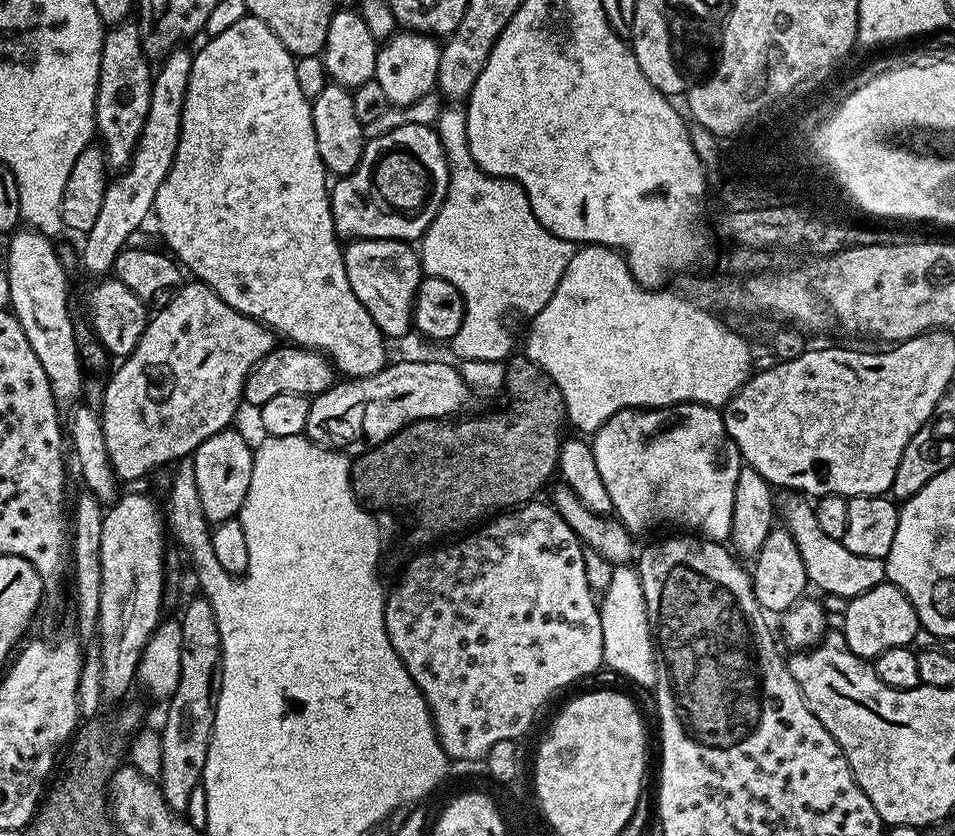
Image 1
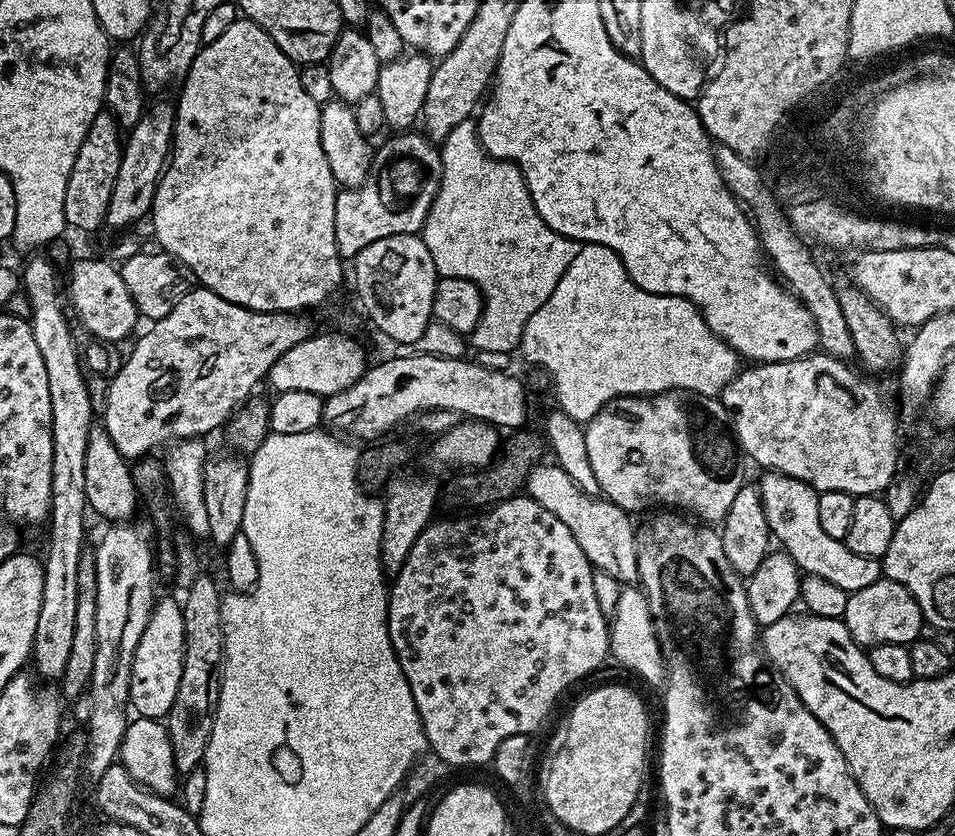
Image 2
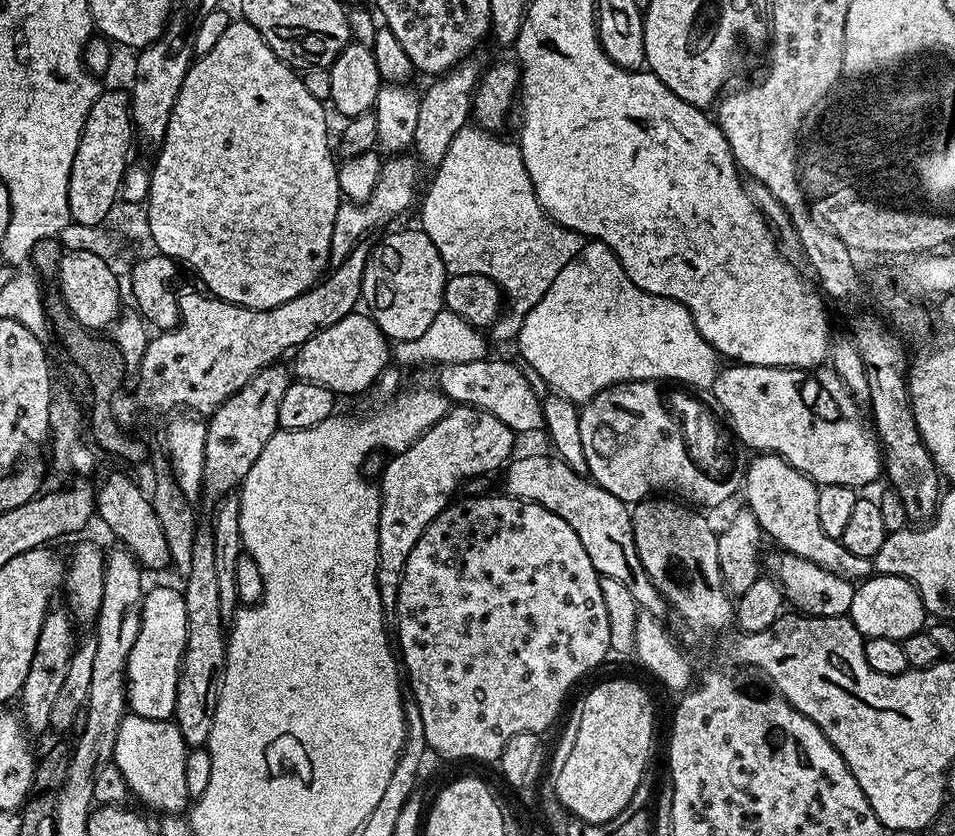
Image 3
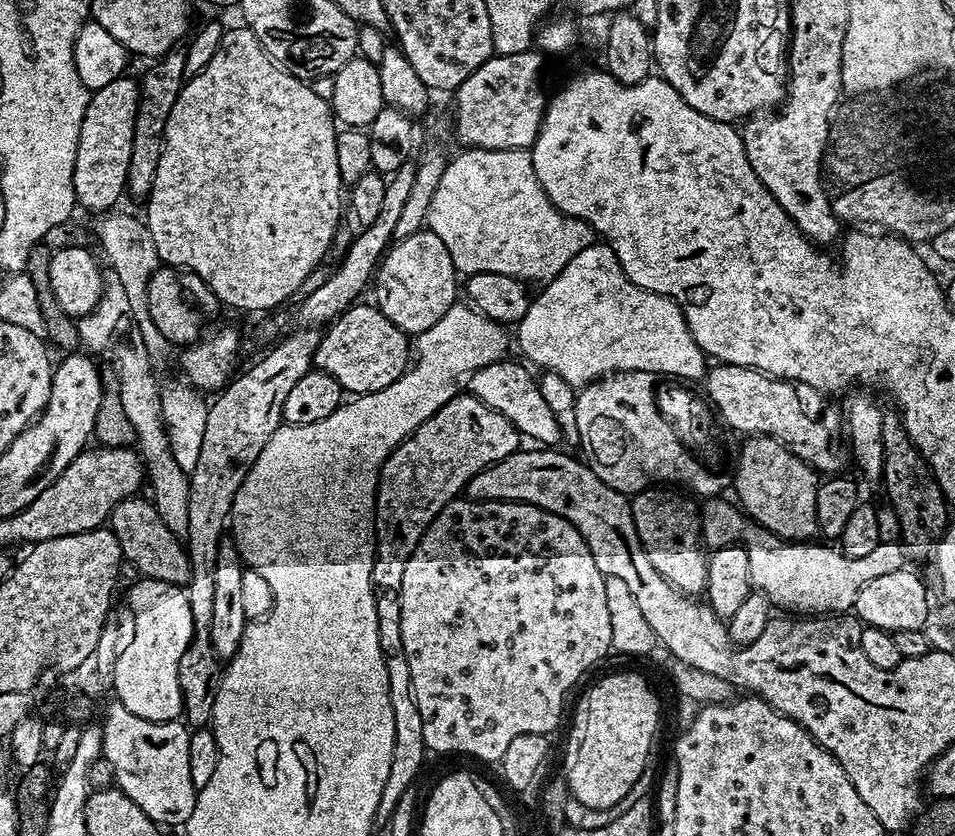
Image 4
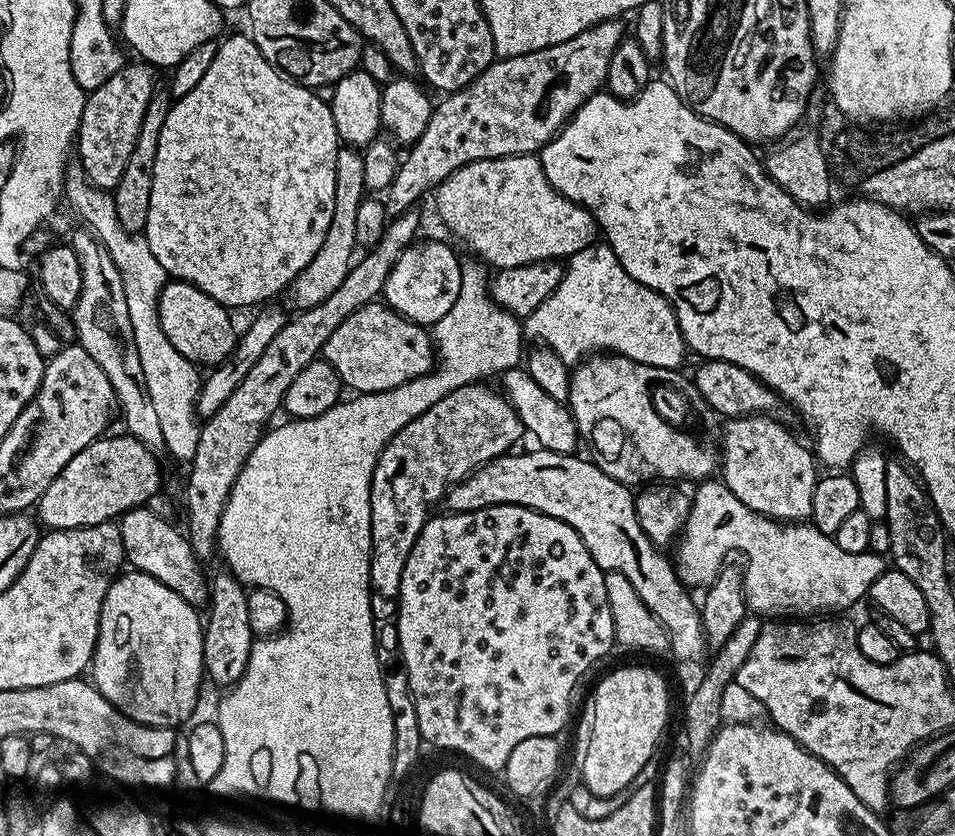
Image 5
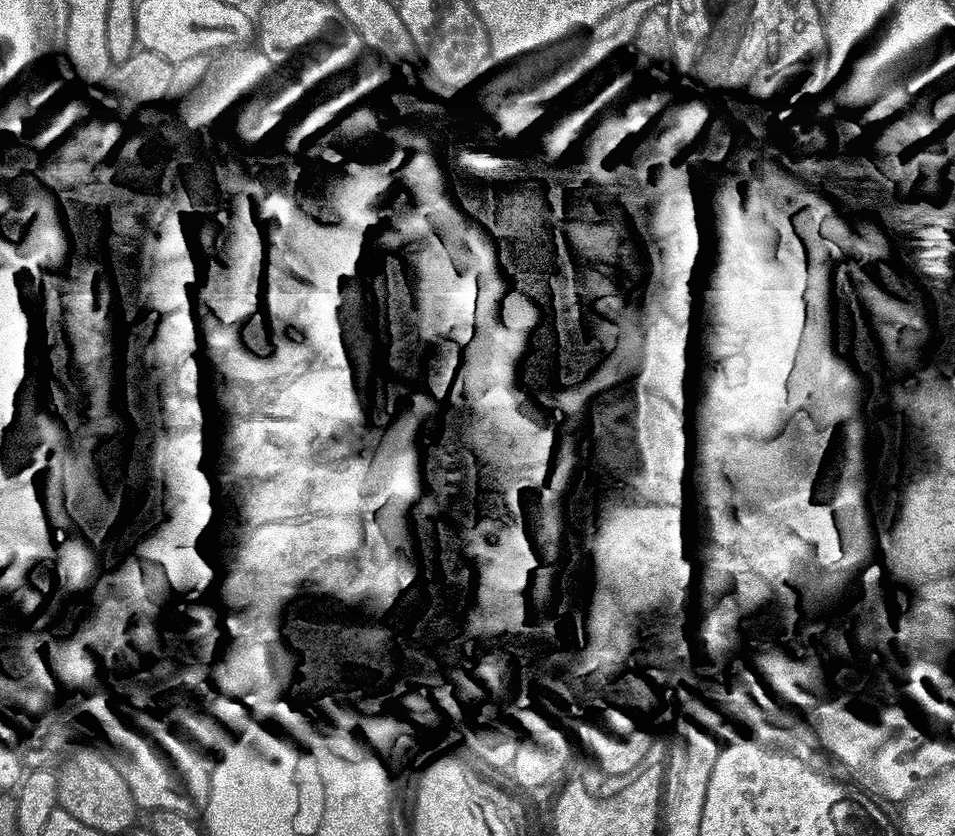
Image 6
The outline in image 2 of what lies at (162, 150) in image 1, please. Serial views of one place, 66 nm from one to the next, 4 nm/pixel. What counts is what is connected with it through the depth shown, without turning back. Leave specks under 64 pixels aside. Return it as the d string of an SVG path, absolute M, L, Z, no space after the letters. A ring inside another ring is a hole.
M164 100L152 105L140 116L123 145L120 168L114 182L105 225L115 230L124 230L140 218L144 219L151 211L154 194L161 174L167 167L171 155L173 126L175 124L175 105Z

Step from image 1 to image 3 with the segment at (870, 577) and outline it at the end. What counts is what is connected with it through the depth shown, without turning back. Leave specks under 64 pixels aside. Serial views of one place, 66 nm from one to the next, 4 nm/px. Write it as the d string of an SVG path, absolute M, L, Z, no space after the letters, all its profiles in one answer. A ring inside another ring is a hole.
M756 454L747 461L744 469L742 497L747 511L754 514L760 523L760 531L765 537L776 540L780 550L794 554L798 558L806 558L822 570L830 570L834 574L844 576L853 582L863 581L873 575L871 559L867 556L850 554L846 546L834 538L826 538L822 534L822 526L818 523L818 485L806 474L794 470L790 462L780 456Z

